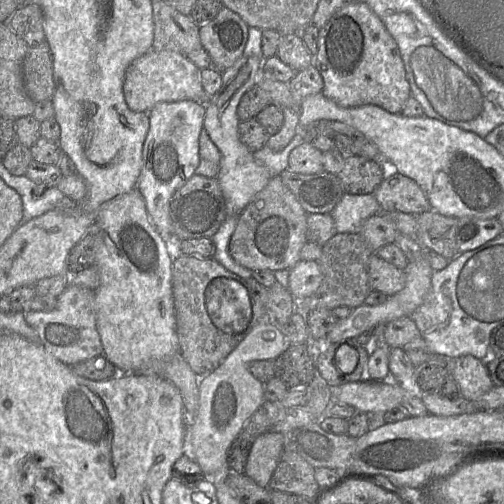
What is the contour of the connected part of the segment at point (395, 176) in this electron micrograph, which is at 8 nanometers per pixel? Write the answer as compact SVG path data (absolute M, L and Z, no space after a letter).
M388 169L373 195L384 213L398 211L417 216L431 210L428 198L420 186L393 169Z

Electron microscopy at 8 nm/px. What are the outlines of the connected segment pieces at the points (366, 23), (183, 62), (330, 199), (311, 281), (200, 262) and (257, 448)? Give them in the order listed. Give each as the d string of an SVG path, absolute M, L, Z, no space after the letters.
M346 2L319 30L318 52L313 65L320 72L324 86L322 94L341 107L376 105L389 113L399 114L411 97L409 82L398 45L381 19L362 2Z
M152 49L127 68L123 84L125 102L130 110L146 113L161 102L192 100L206 105L208 96L201 84L200 71L181 53Z
M287 169L280 176L308 214L331 213L345 194L337 175L325 170L304 175Z
M300 260L288 274L288 290L295 301L313 295L322 282L322 272L318 261Z
M175 254L172 260L172 294L179 352L199 377L216 370L256 325L272 324L277 327L273 313L268 309L268 299L267 305L261 303L245 279L210 257Z
M268 432L259 435L252 441L244 475L267 488L283 450L282 433Z

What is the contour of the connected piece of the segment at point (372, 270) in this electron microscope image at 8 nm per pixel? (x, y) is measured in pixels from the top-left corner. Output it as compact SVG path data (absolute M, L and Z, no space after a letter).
M375 253L369 259L369 284L372 290L384 293L387 297L400 292L406 284L406 273L385 261Z

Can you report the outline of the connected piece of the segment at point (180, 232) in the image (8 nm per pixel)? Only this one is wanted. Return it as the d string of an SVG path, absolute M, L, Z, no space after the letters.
M194 174L170 200L173 234L180 241L202 237L212 238L227 218L225 200L216 178Z

